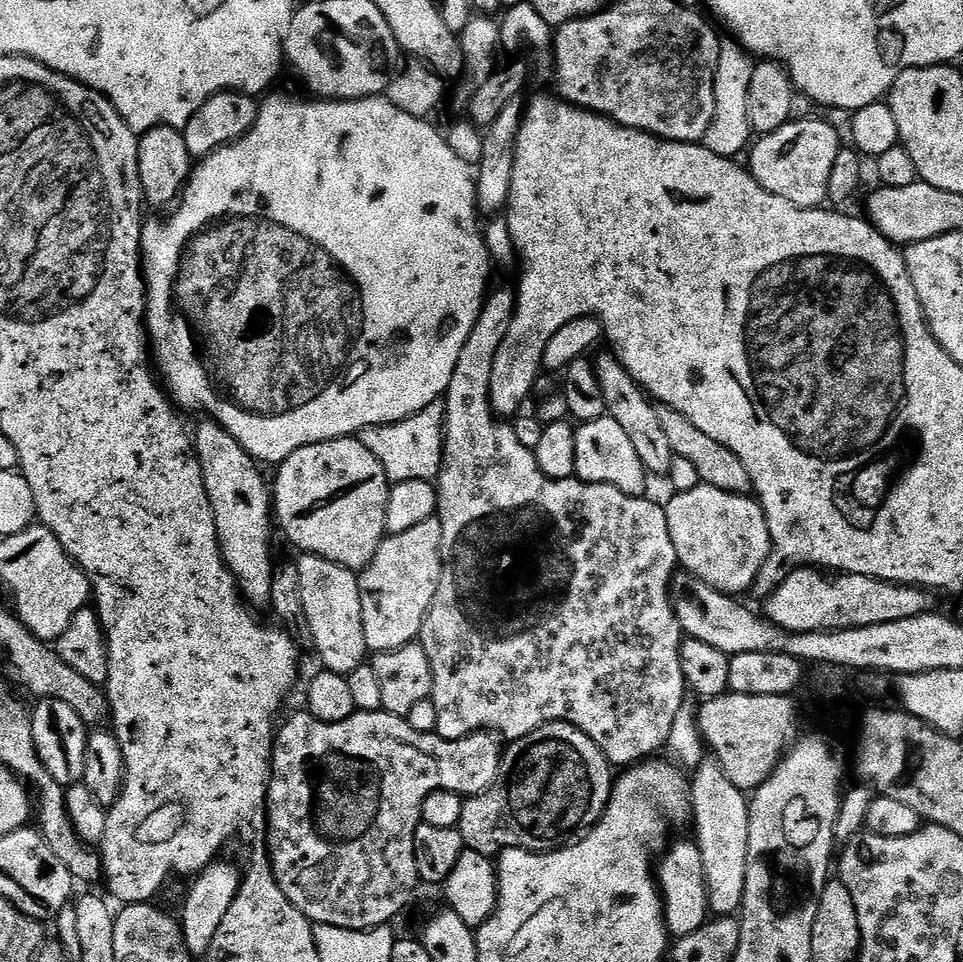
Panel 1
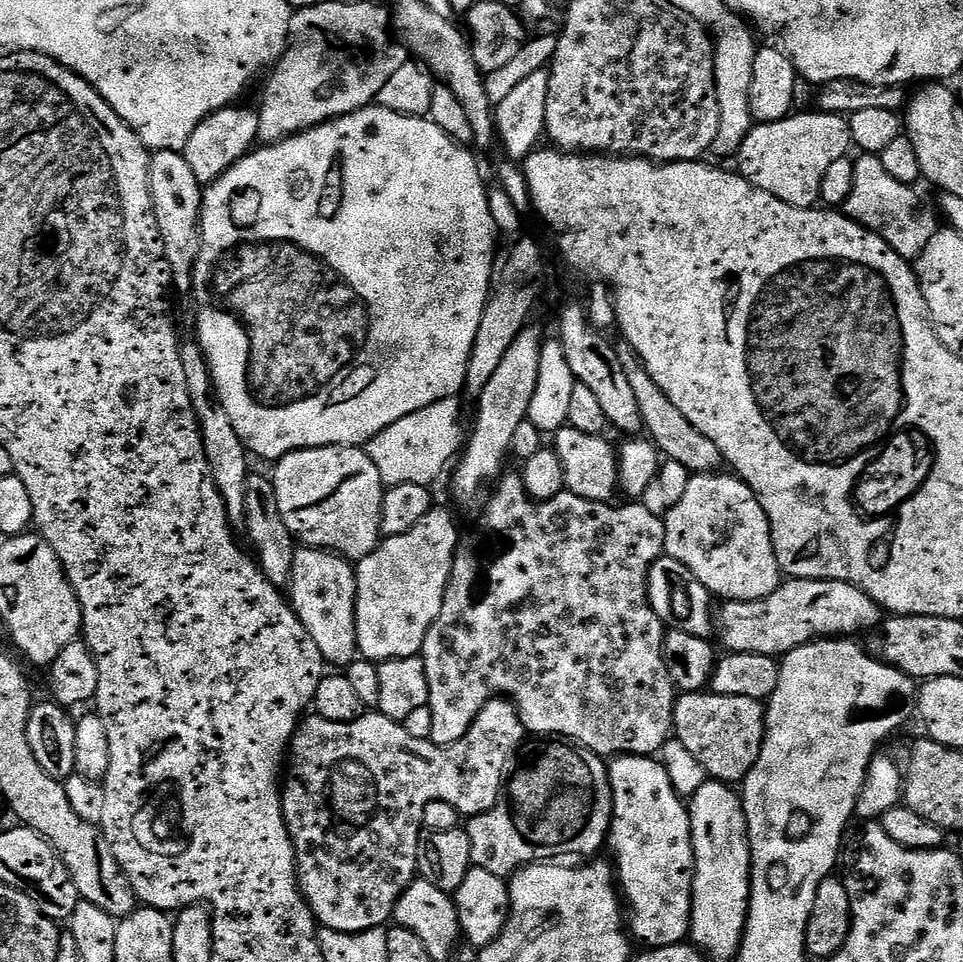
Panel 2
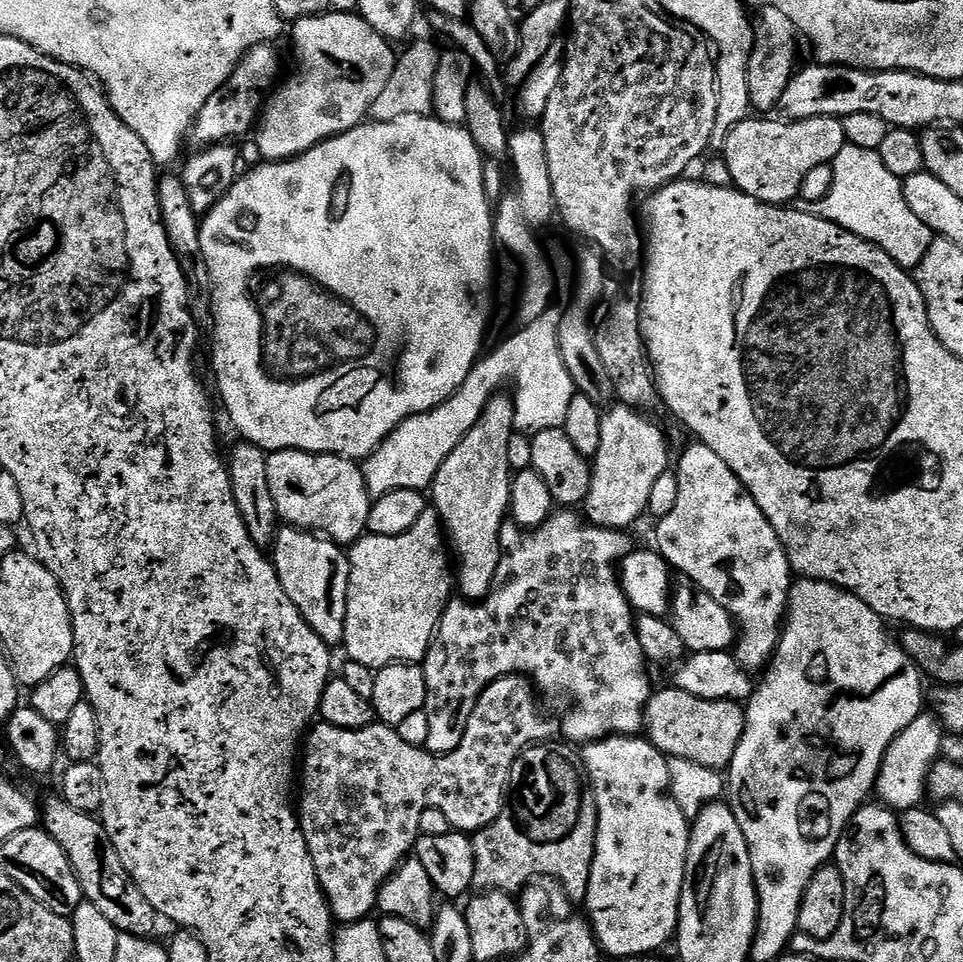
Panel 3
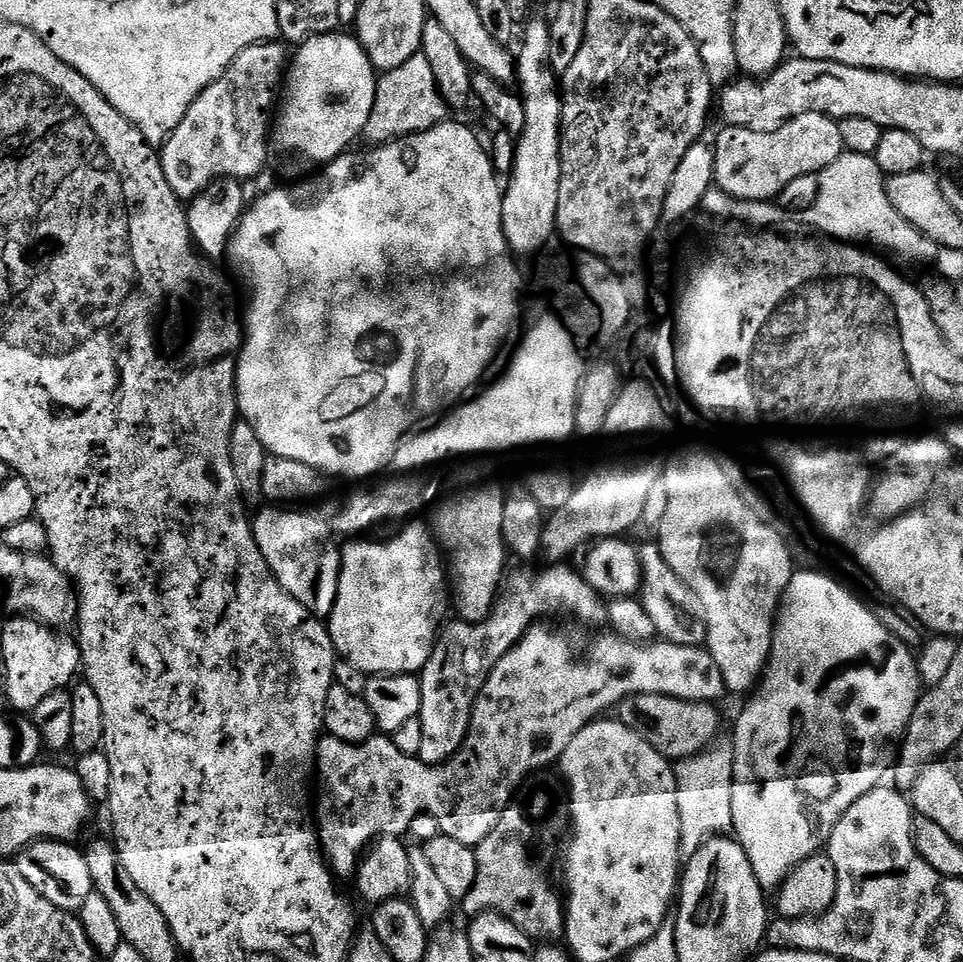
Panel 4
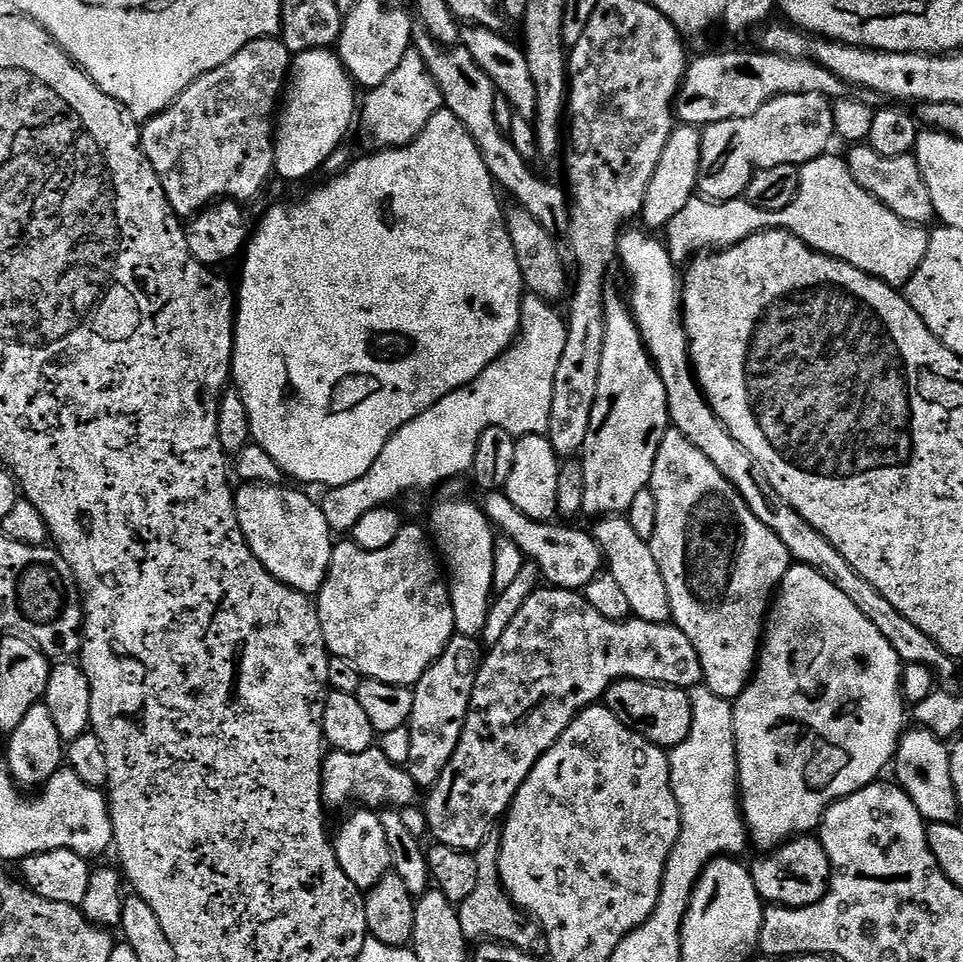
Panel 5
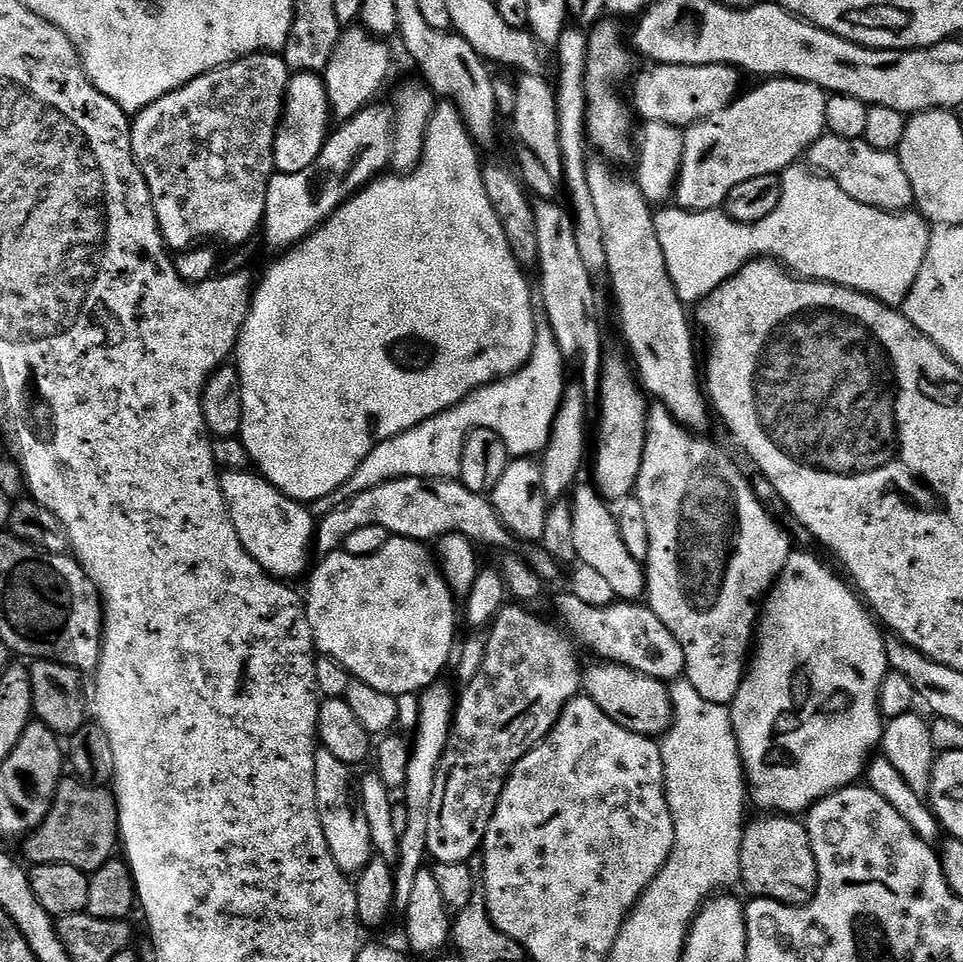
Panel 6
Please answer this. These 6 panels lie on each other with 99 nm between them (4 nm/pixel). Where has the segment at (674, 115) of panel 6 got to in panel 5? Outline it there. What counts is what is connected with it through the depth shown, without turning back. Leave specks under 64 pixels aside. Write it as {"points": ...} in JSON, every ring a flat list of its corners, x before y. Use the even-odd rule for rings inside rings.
{"points":[[763,50,756,52,712,52,709,56,700,56,691,61,688,72,684,76,684,84,680,88,680,94,676,98,674,115,684,126,707,126,737,120,738,118,750,118,750,114,758,114,766,102,770,102,779,96,793,96,794,94,816,94,829,98,840,98,845,95,846,85,839,80,830,70,826,70,821,64,815,64,812,60,790,60,785,56,775,56]]}

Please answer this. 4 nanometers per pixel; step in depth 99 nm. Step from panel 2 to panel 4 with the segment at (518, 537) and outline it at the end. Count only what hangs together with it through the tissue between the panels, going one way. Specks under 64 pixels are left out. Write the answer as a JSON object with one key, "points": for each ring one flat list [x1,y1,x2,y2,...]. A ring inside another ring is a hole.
{"points":[[552,562,541,572,531,572,528,566,524,566,521,572,516,572,507,577,502,591,492,608,491,614,482,622,468,624,465,620,457,619,456,624,451,622,443,625,442,631,436,638,436,645,432,648,430,658,426,666,418,674,420,689,422,690,422,702,420,703,420,715,418,717,422,726,422,750,419,760,424,764,445,764,445,762,456,752,460,751,464,744,464,739,470,726,472,717,472,707,494,666,503,658,523,636,528,633,528,629,533,624,543,621,544,616,556,616,561,612,564,616,573,616,576,620,581,620,584,624,607,625,608,605,605,597,599,592,595,592,584,580,579,571,576,572,564,562]]}

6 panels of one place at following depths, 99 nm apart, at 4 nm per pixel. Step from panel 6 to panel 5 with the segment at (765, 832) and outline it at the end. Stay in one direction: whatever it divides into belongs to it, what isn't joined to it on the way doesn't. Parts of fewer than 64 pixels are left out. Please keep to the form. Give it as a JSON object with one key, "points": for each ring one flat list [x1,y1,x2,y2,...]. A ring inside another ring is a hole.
{"points":[[815,835,798,836,769,851,750,871,761,900,781,908,809,908,828,892,832,867,826,850]]}

